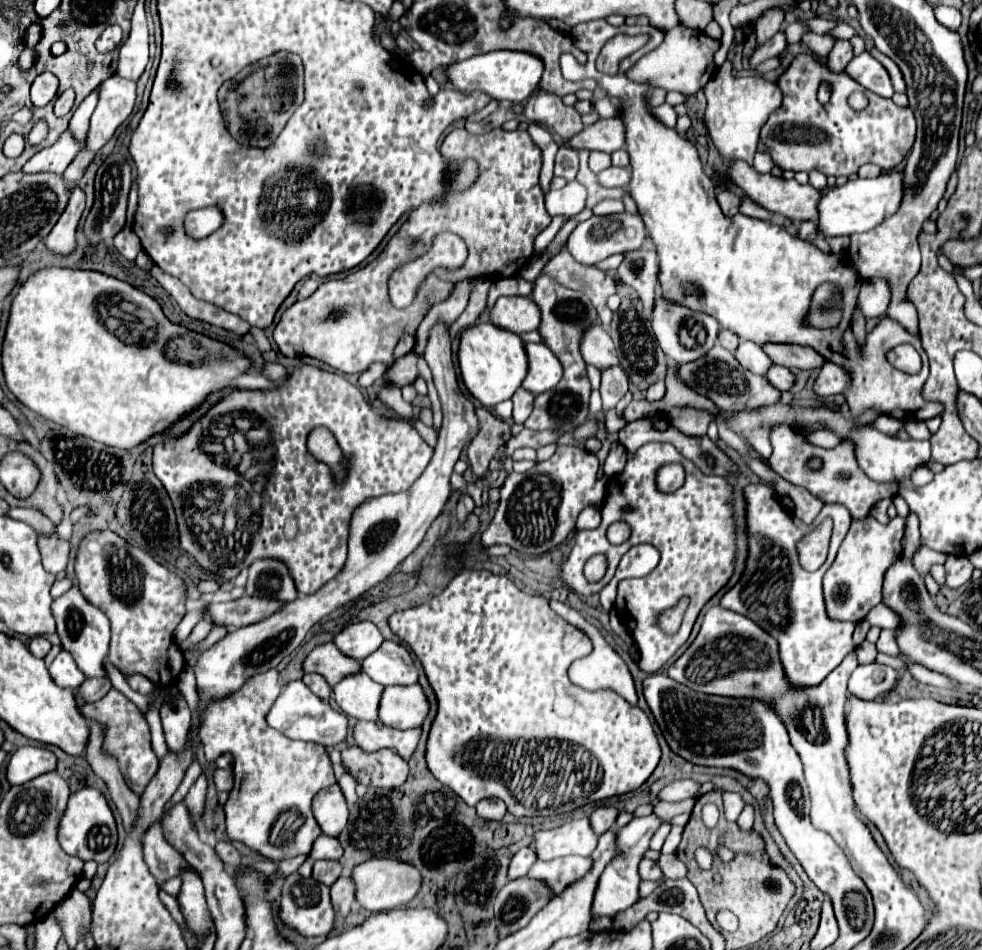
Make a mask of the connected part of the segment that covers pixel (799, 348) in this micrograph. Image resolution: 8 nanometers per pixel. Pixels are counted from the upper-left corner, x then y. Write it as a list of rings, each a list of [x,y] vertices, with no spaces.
[[[767,343],[763,345],[763,351],[777,363],[783,367],[797,367],[797,369],[815,369],[821,367],[825,363],[825,359],[815,353],[815,349],[807,349],[803,345],[775,345],[775,343]]]

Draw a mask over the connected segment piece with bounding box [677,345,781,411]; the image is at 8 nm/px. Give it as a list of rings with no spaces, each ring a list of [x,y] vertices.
[[[715,345],[707,355],[703,355],[697,361],[679,365],[677,373],[679,373],[679,379],[687,387],[691,387],[699,395],[705,395],[707,399],[711,399],[715,403],[715,407],[721,409],[721,411],[757,409],[761,405],[769,405],[769,403],[779,403],[781,401],[781,391],[779,389],[771,387],[771,383],[765,381],[765,377],[751,375],[747,369],[743,369],[739,365],[739,361],[735,359],[735,355],[731,351],[727,351],[727,349],[723,349],[721,345]]]

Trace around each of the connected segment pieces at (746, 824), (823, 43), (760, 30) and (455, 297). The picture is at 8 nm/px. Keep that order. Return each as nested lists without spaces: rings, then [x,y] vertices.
[[[745,805],[745,809],[741,811],[741,815],[739,815],[739,819],[737,819],[737,825],[741,827],[741,829],[751,829],[753,827],[753,817],[755,817],[755,809],[753,809],[753,805]]]
[[[805,33],[801,41],[803,41],[817,57],[825,57],[825,55],[831,51],[833,43],[835,43],[833,37],[829,37],[829,35],[817,35],[817,33]]]
[[[771,7],[771,9],[767,9],[767,11],[755,21],[757,43],[765,43],[767,39],[771,39],[771,37],[781,29],[783,19],[785,19],[785,11],[783,11],[781,7]]]
[[[461,281],[461,283],[457,283],[457,287],[453,289],[453,293],[451,293],[449,299],[445,299],[443,303],[437,303],[437,305],[431,307],[431,311],[425,315],[423,323],[417,329],[414,351],[418,355],[424,353],[431,327],[435,327],[435,325],[449,327],[463,313],[463,309],[467,307],[469,295],[471,295],[471,285],[473,285],[473,281]]]

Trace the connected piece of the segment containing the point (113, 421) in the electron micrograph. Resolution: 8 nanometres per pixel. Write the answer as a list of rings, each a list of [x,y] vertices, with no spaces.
[[[47,267],[47,269],[39,269],[33,275],[29,275],[21,287],[19,293],[15,295],[11,309],[9,309],[9,321],[7,321],[7,329],[5,329],[5,339],[3,339],[3,353],[1,353],[1,365],[5,369],[5,383],[7,389],[31,411],[43,415],[45,419],[51,419],[67,429],[71,429],[73,433],[79,433],[83,437],[89,437],[93,441],[105,443],[105,445],[113,445],[119,449],[131,449],[135,445],[139,445],[141,441],[145,441],[147,437],[161,433],[163,429],[167,429],[173,421],[177,421],[179,417],[183,417],[187,411],[195,409],[197,405],[201,405],[205,401],[205,397],[213,391],[221,391],[223,387],[227,387],[235,377],[243,375],[249,367],[249,361],[239,353],[239,351],[229,351],[225,343],[219,343],[215,339],[209,339],[205,335],[199,333],[199,347],[193,349],[191,357],[181,357],[175,349],[171,349],[171,345],[175,341],[183,341],[185,335],[189,335],[191,331],[181,327],[181,325],[173,325],[161,311],[159,303],[145,295],[143,291],[135,289],[133,285],[119,281],[115,277],[103,275],[99,271],[81,271],[81,269],[67,269],[67,267]]]

